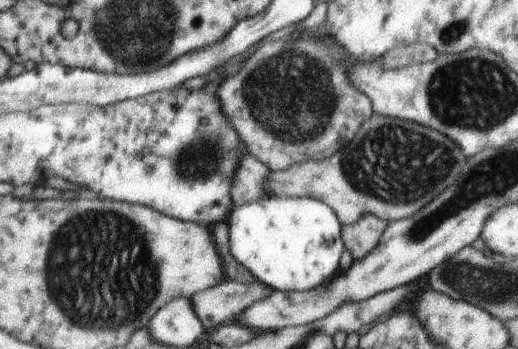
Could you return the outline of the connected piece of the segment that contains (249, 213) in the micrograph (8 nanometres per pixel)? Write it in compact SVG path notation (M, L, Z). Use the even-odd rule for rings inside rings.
M270 197L235 205L227 222L230 224L230 238L235 258L246 266L255 278L269 288L282 291L310 291L337 278L339 258L343 254L339 216L330 205L307 197Z

